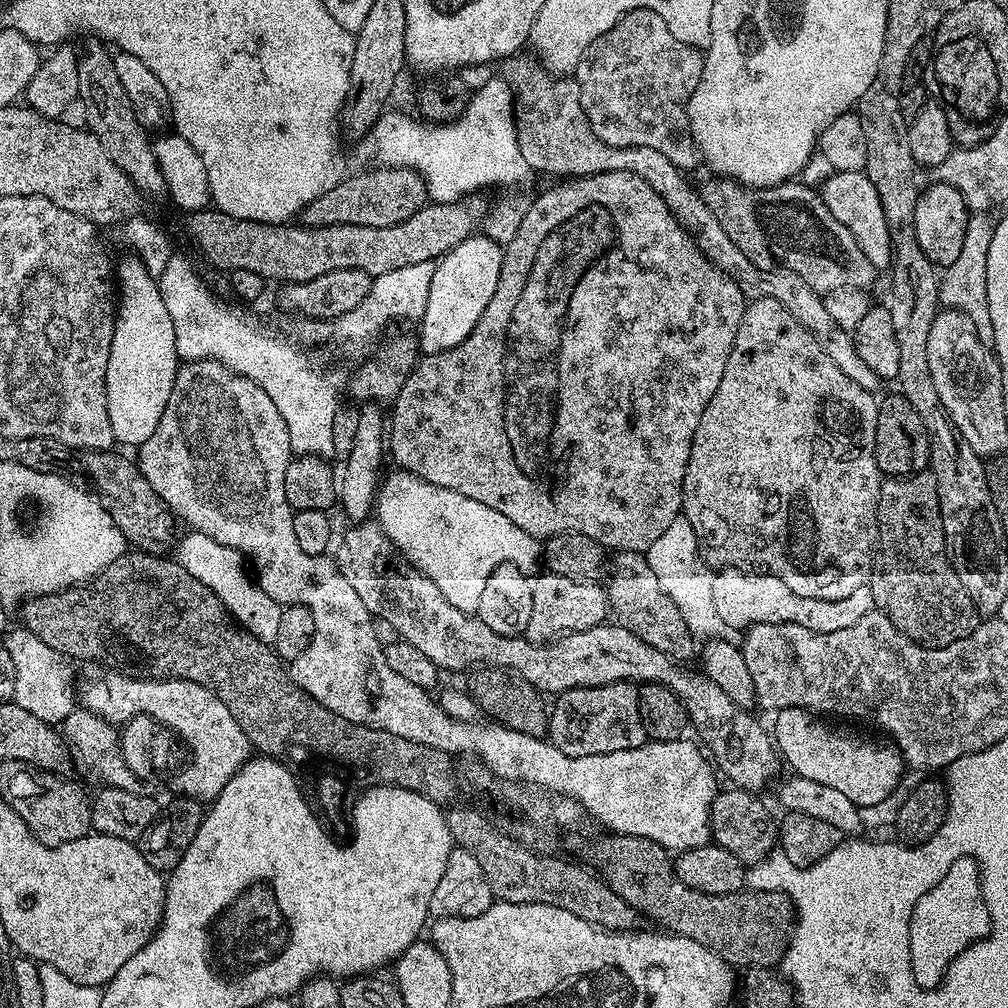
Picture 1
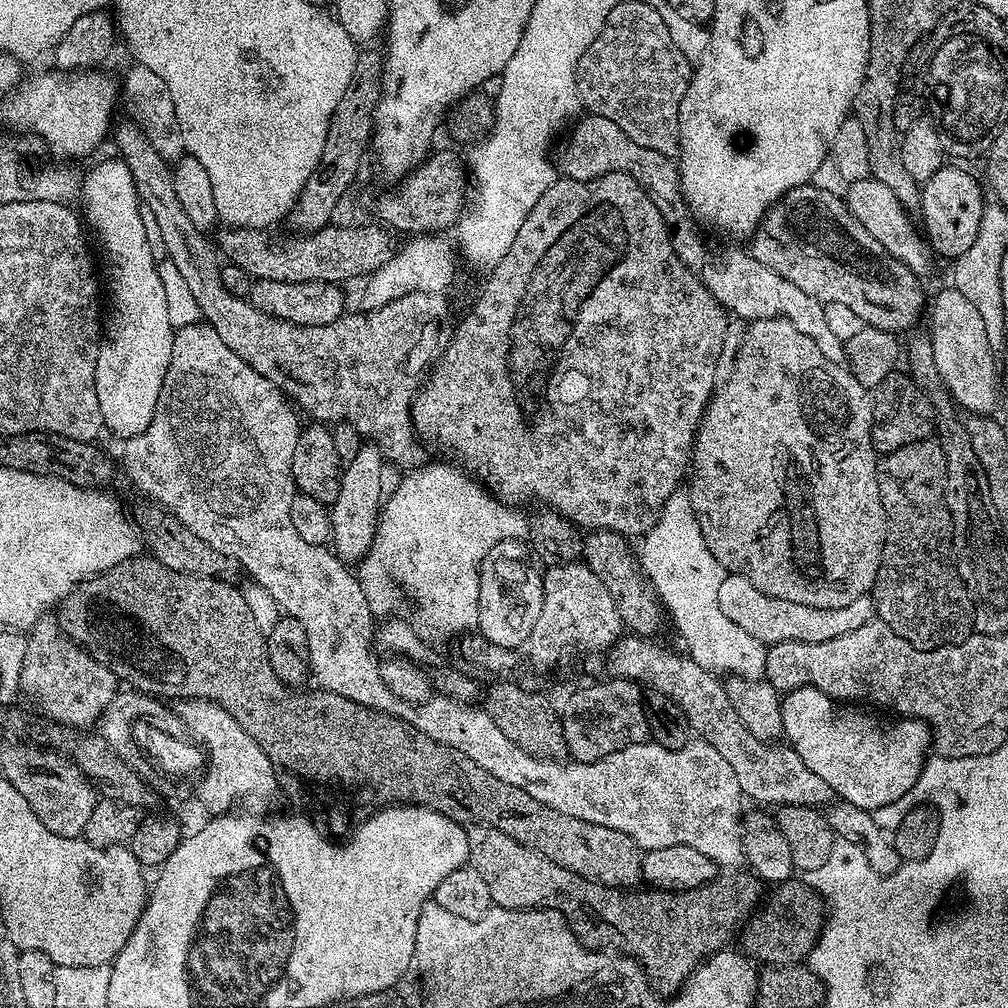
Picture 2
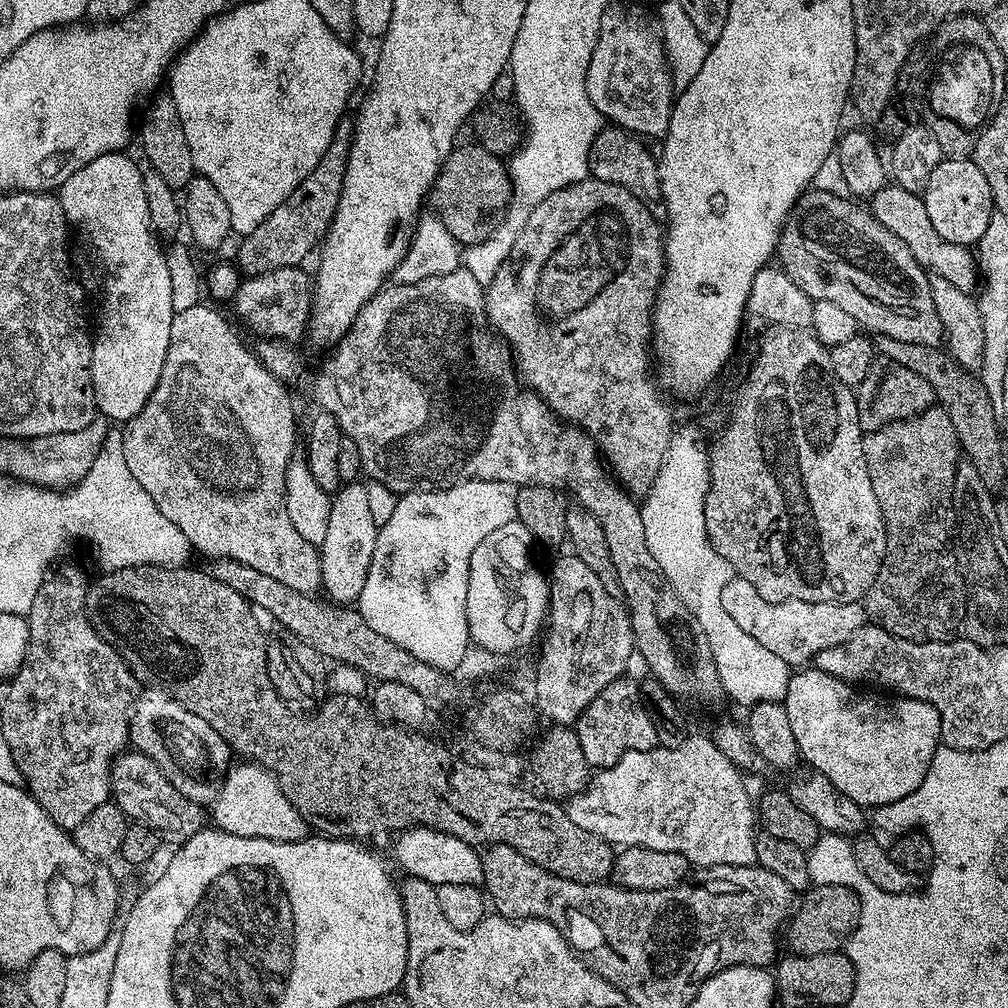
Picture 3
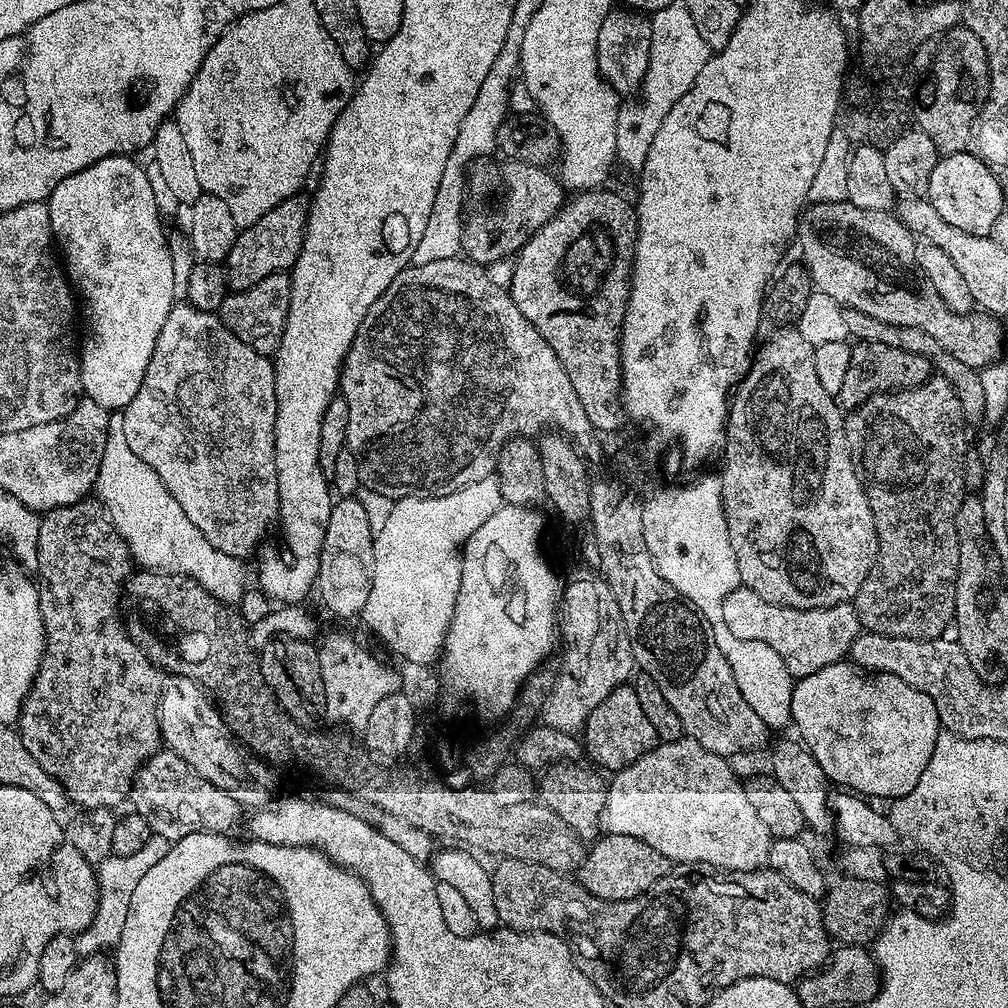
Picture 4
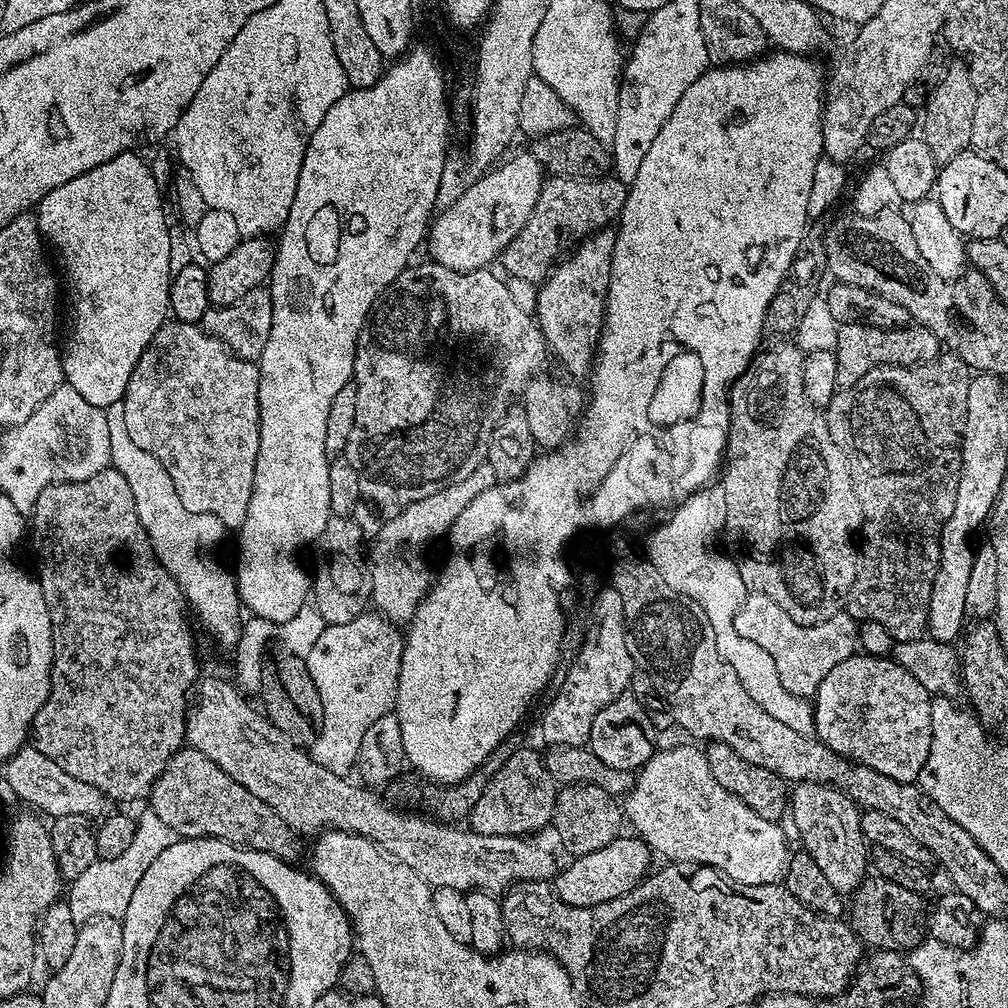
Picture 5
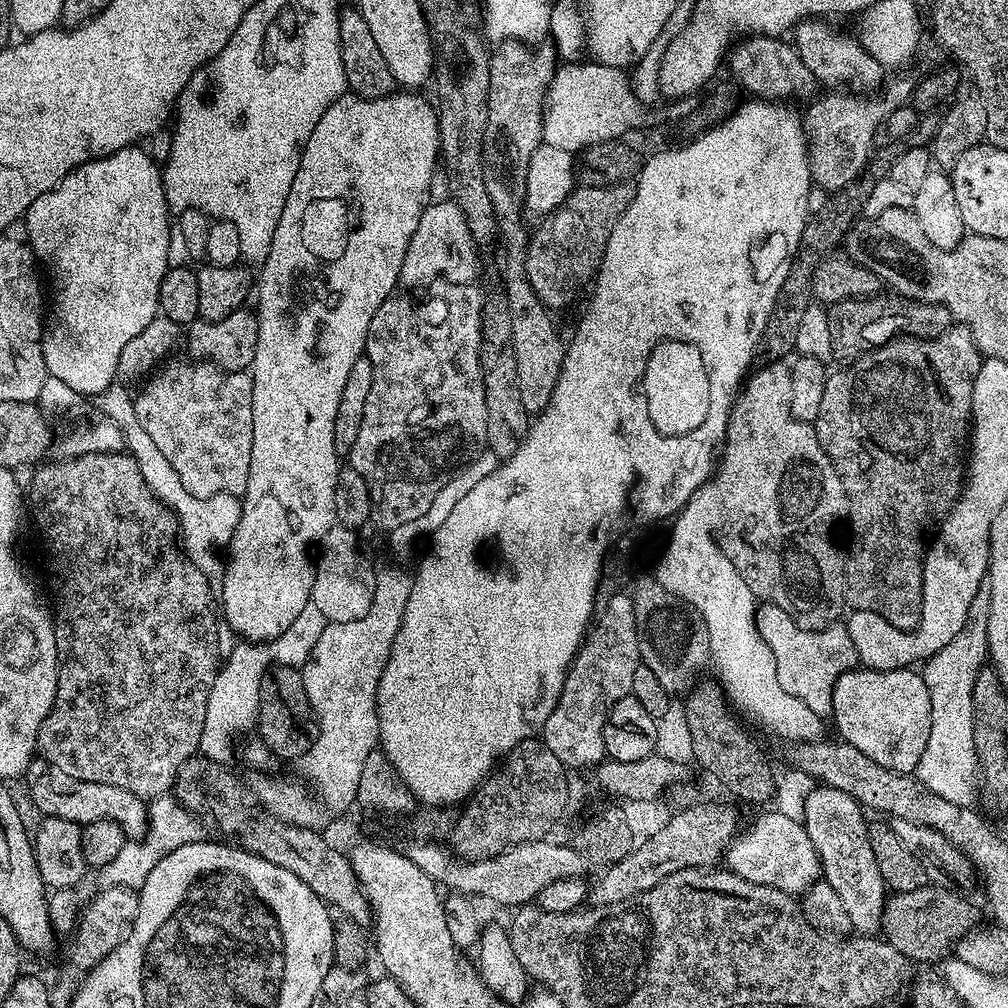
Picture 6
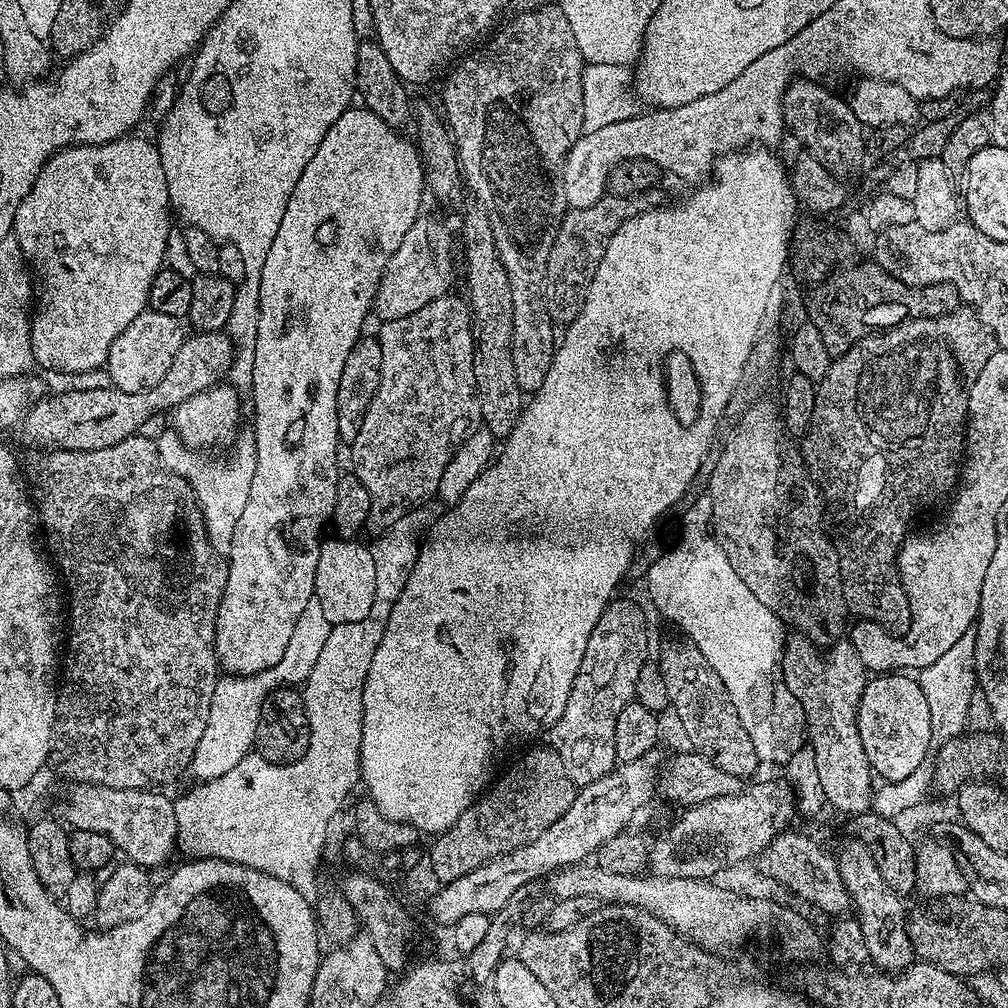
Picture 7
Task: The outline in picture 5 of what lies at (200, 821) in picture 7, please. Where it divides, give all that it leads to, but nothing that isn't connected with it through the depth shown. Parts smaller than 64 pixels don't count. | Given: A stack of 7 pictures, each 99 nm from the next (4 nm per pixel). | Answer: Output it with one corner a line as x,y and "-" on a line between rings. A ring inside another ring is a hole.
376,610
365,611
363,616
350,622
321,627
318,642
310,646
306,657
310,678
314,678
314,686
318,686
318,698
322,698
322,730
310,749
314,762
324,761
324,764
336,771
351,768
352,758
358,756
358,750
362,750
362,738
366,730
370,730
370,725
378,722
378,718
393,711
403,649
404,636
401,629
-
145,810
136,820
136,829
134,830
134,842
123,854
118,854
118,858
102,860
97,858
82,874
78,874
76,880
71,881
66,888
66,902
70,906
70,914
74,914
74,922
77,926
87,924
89,920
99,916
123,917
124,911
130,906
130,898
142,882
142,874
146,874
148,869
149,857
144,856
144,848
159,850
169,848
176,843
178,837
175,832
170,830
162,818
151,810

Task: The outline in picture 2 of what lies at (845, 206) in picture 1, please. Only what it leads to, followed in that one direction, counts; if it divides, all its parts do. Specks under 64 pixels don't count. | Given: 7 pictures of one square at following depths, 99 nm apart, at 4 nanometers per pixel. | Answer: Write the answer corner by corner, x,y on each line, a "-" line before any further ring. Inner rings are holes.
871,178
853,180
848,185
846,203
850,214
854,214
854,218
866,226
866,230
870,230
877,249
898,258
898,262
902,262
916,276
927,277
927,272
932,268
934,253
928,247
927,239
918,231
917,225
916,228
912,225
913,217
904,209
902,202
894,198
894,190
889,190
883,182

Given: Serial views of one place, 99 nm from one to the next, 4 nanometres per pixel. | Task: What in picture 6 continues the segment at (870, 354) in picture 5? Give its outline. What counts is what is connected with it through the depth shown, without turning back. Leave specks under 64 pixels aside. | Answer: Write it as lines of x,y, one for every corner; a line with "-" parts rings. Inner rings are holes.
877,294
863,298
839,300
828,308
830,322
830,350
832,360
840,366
847,366
858,359
862,351
859,332
867,330
871,324
889,324
893,333
906,336
919,336
925,340
942,334
947,328
953,327
952,315
940,304
924,304
920,300
908,300
899,294

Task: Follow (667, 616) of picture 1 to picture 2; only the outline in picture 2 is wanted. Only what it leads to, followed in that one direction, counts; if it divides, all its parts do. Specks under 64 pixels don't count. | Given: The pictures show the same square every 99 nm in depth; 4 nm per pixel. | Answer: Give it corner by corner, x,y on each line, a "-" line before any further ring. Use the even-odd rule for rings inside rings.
589,531
584,541
582,560
590,570
594,570
594,574
598,574
602,586
610,590
610,598
614,598
614,606
618,606
625,629
637,636
652,638
657,635
655,632
663,626
664,620
666,624
666,612
640,567
637,553
628,544
631,543
617,532

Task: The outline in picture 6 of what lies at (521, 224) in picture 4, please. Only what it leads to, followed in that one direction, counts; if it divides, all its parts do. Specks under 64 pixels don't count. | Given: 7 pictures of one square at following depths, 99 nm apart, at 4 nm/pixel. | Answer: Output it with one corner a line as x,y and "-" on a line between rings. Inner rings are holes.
635,181
618,183
609,188
577,187
555,211
543,217
525,247
524,269
544,307
554,311
566,307
578,290
595,277
604,257
610,230
630,206
636,193

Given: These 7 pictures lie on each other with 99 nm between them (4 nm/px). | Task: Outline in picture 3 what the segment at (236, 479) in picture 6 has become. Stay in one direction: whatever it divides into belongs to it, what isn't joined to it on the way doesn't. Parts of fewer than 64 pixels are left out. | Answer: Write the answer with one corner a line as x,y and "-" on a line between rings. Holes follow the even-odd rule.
199,302
188,310
175,313
170,322
170,346
166,350
166,362
162,362
162,374
158,378
158,384
150,394
146,406
133,420
127,421
123,425
122,431
124,441
122,442
123,453
126,456
126,463
130,466
130,471
137,478
138,483
154,498
154,506
186,534
189,544
197,553
204,556
219,558
222,560
237,560
246,566
254,566
254,570
262,570
262,574
270,574
270,578
282,582
282,586
288,586
295,592
305,594
316,594
322,588
322,566
320,565
320,554
317,545
306,542
298,530
294,530
294,522
290,522
290,514
286,514
286,470
289,460
293,459
292,452
292,422
296,418
292,410
292,400
288,397
288,388
281,377
270,374
266,366
256,357
252,351
240,344
238,337
232,333
227,322
215,312
215,307
207,303

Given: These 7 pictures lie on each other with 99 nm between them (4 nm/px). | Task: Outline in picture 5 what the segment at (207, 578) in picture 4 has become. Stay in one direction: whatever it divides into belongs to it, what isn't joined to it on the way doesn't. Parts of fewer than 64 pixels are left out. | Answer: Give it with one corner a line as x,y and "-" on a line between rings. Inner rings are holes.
123,401
112,403
111,406
105,409
105,413
110,435
111,465
119,470
130,485
131,493
134,495
135,509
138,510
138,518
150,538
157,558
160,559
160,565
178,582
181,590
184,591
184,596
188,599
195,619
197,621
200,619
204,623
205,630
216,639
217,646
228,648
228,650
235,649
242,627
242,619
240,620
242,605
240,596
236,593
235,575
229,569
228,572
224,569
222,561
216,560
216,551
219,550
220,543
223,542
224,535
226,535
224,525
221,524
218,518
194,514
183,506
181,499
177,497
174,484
168,481
168,476
165,473
165,467
161,464
161,460
154,457
149,451
135,445
130,434
127,433
126,412

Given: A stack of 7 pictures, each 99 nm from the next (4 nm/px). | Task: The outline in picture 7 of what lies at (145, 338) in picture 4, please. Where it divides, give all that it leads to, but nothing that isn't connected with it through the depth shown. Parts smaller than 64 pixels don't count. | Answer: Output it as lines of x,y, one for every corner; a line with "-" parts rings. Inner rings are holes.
129,134
118,138
114,142
106,142
105,144
78,144
71,148
64,148
60,152
54,153
46,162
46,166
42,166
42,170
38,174
38,178
34,182
34,186
30,190
30,194
26,194
26,198
22,202
22,206
18,206
18,214
16,215
16,223
14,225
14,235
18,238
18,246
22,246
24,257
28,259
29,269
34,273
34,311
32,318
32,355
35,363
40,364
44,368
53,368
56,372
92,372
95,368
103,369
108,362
110,354
110,346
114,346
114,338
118,338
118,334
122,334
122,330
126,330
126,326
130,326
130,322
134,322
134,318
138,318
138,314
142,314
148,308
148,295
150,294
150,282
154,282
156,275
160,273
161,268
165,267
167,234
170,229
168,222
168,212
170,216
170,205
168,203
168,187
166,186
166,170
162,170
162,158
160,157
160,149
155,143
152,144
144,136
136,136
137,134

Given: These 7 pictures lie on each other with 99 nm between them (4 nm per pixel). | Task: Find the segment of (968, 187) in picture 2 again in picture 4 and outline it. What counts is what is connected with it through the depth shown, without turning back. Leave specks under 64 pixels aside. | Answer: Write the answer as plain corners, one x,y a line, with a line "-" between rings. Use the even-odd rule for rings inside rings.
968,150
949,152
937,159
926,199
950,226
958,226
958,230
975,236
991,236
994,222
1006,210
999,178

